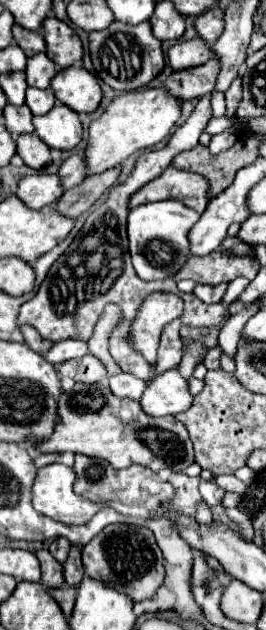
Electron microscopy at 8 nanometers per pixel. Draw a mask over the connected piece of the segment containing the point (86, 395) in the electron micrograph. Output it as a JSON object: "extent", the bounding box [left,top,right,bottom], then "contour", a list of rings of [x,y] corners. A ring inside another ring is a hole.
{"extent":[37,384,193,472],"contour":[[[75,384],[71,392],[61,394],[59,416],[61,422],[57,424],[53,436],[47,442],[37,444],[39,450],[105,458],[117,470],[131,464],[141,464],[153,472],[163,468],[181,472],[193,464],[193,444],[185,432],[185,426],[175,420],[175,416],[153,418],[141,410],[139,400],[119,398],[107,384]],[[157,432],[161,432],[161,436],[157,436]]]}

